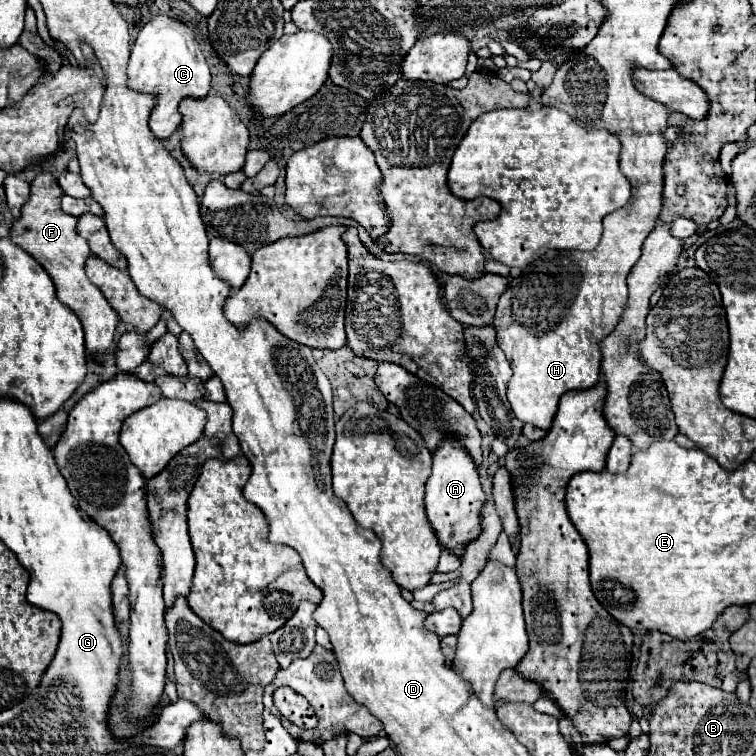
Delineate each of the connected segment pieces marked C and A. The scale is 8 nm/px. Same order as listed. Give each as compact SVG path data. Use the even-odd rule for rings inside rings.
M157 15L153 17L137 35L135 45L131 49L131 59L127 67L127 85L129 89L145 95L155 95L155 107L149 115L149 129L159 141L167 141L173 131L181 123L179 103L185 97L203 99L211 89L211 73L209 65L201 53L199 43L195 41L195 33L189 25Z
M445 439L433 455L433 473L427 481L427 491L425 491L427 517L443 549L447 549L459 559L463 557L465 547L471 541L475 541L483 531L481 527L483 503L485 503L485 493L481 489L479 473L473 459L469 459L467 451L457 439Z

